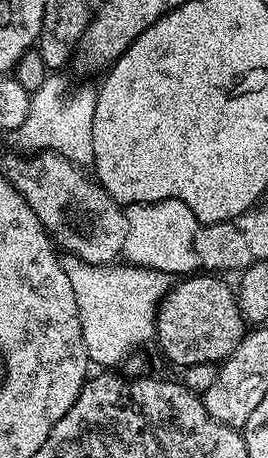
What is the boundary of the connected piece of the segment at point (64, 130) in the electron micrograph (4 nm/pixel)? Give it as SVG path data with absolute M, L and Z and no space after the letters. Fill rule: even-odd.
M48 74L40 88L31 93L29 114L19 127L20 149L55 152L80 166L95 163L93 154L93 114L97 106L97 88L93 83L79 84L70 92L63 74Z

